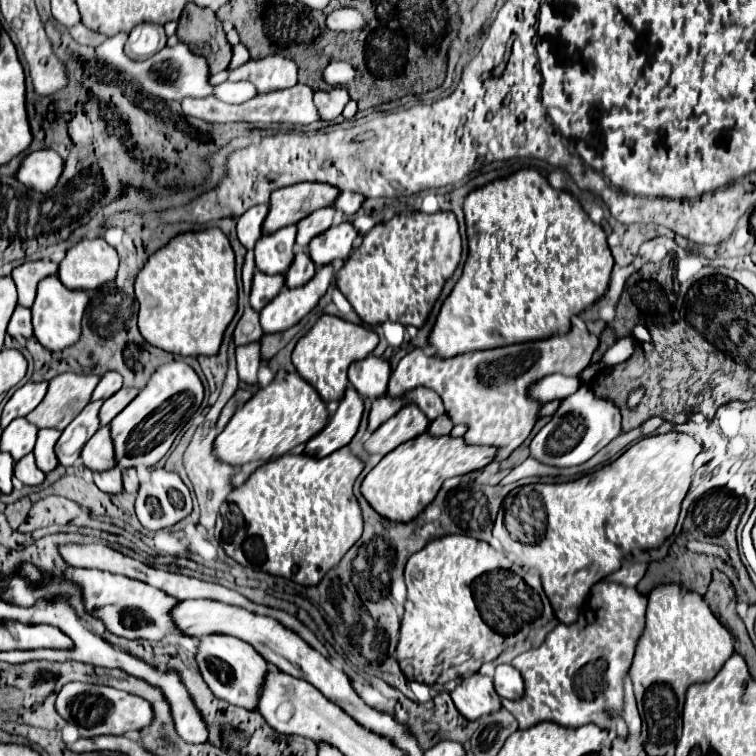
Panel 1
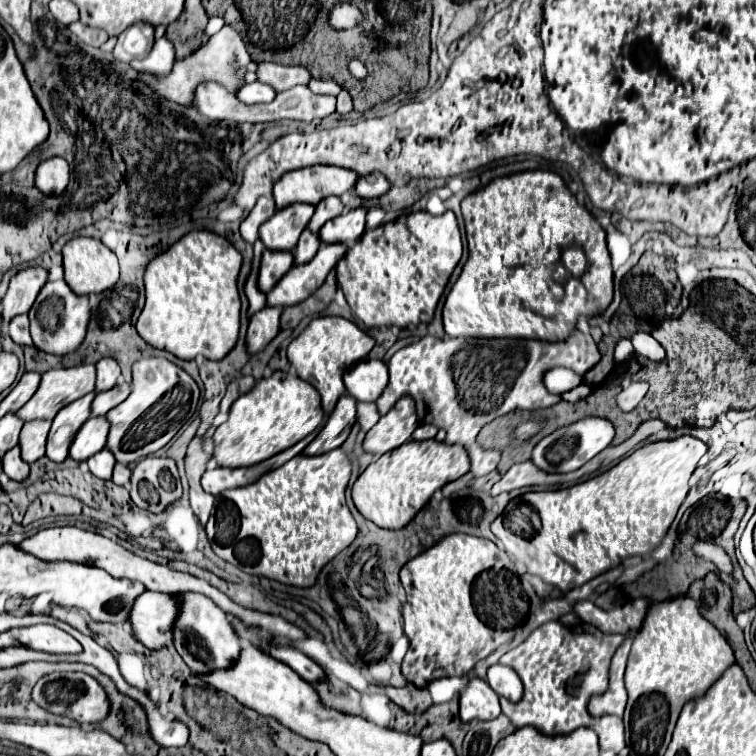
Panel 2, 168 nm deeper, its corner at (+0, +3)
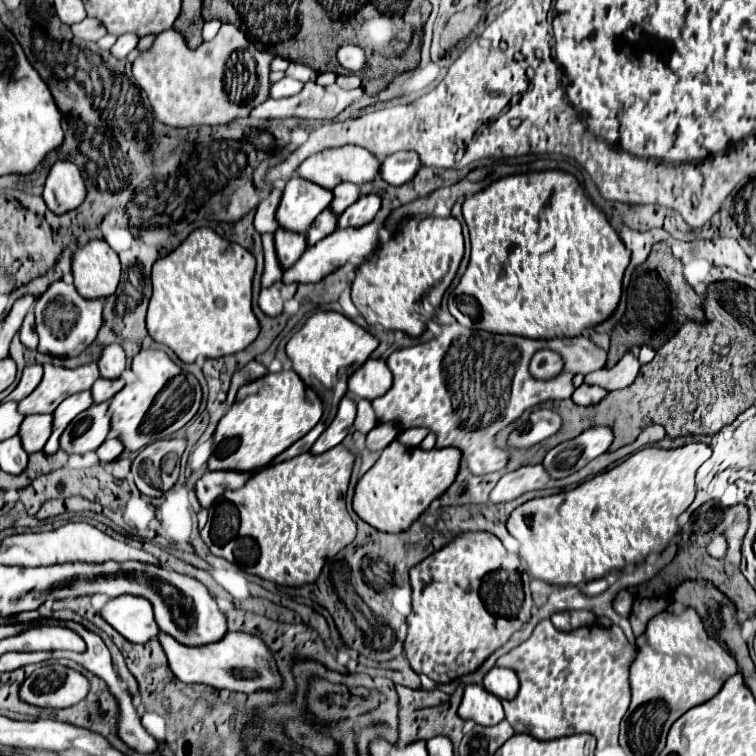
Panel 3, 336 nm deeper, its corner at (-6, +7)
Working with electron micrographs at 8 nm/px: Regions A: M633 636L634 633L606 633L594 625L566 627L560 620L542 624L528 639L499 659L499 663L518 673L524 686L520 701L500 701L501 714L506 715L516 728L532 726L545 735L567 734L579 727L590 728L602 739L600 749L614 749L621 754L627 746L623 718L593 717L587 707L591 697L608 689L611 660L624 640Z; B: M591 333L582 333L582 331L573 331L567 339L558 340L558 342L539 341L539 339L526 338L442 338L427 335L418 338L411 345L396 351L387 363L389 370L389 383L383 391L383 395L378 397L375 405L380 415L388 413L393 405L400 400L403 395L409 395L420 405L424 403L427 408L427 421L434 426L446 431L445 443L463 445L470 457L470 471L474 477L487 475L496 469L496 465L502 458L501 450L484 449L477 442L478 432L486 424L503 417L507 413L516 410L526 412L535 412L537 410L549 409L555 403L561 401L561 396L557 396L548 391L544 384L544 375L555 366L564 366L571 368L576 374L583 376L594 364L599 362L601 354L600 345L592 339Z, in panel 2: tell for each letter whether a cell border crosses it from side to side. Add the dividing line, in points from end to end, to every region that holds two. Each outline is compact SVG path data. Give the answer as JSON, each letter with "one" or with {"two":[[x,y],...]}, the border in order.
{"A":"one","B":"one"}

